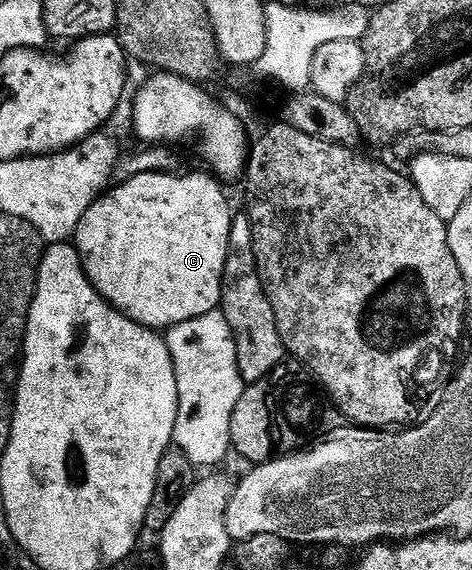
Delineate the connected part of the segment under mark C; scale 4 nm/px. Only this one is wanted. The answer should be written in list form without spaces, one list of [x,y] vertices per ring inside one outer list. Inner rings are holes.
[[[153,169],[140,175],[126,177],[119,187],[114,187],[102,193],[94,204],[84,213],[80,225],[74,231],[73,244],[78,251],[84,273],[88,281],[98,290],[98,296],[105,299],[110,306],[115,307],[124,317],[136,321],[141,327],[149,327],[159,333],[180,325],[184,321],[192,321],[192,317],[204,317],[204,313],[219,310],[222,302],[222,278],[224,277],[224,261],[228,257],[230,230],[234,215],[230,211],[230,203],[222,192],[223,184],[213,174],[182,175],[183,173],[159,173]]]

